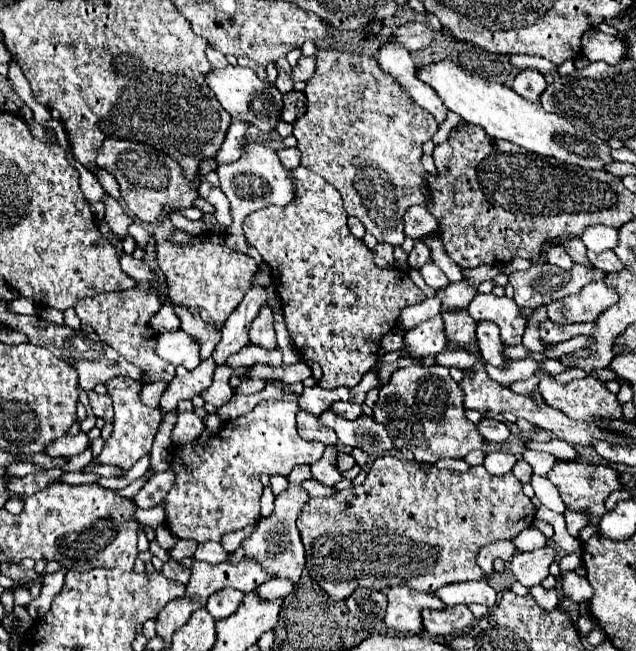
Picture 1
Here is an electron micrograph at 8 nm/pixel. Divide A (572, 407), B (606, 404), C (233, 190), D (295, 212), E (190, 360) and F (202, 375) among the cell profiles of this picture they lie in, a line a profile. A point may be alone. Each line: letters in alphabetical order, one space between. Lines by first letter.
A B
C
D
E
F

